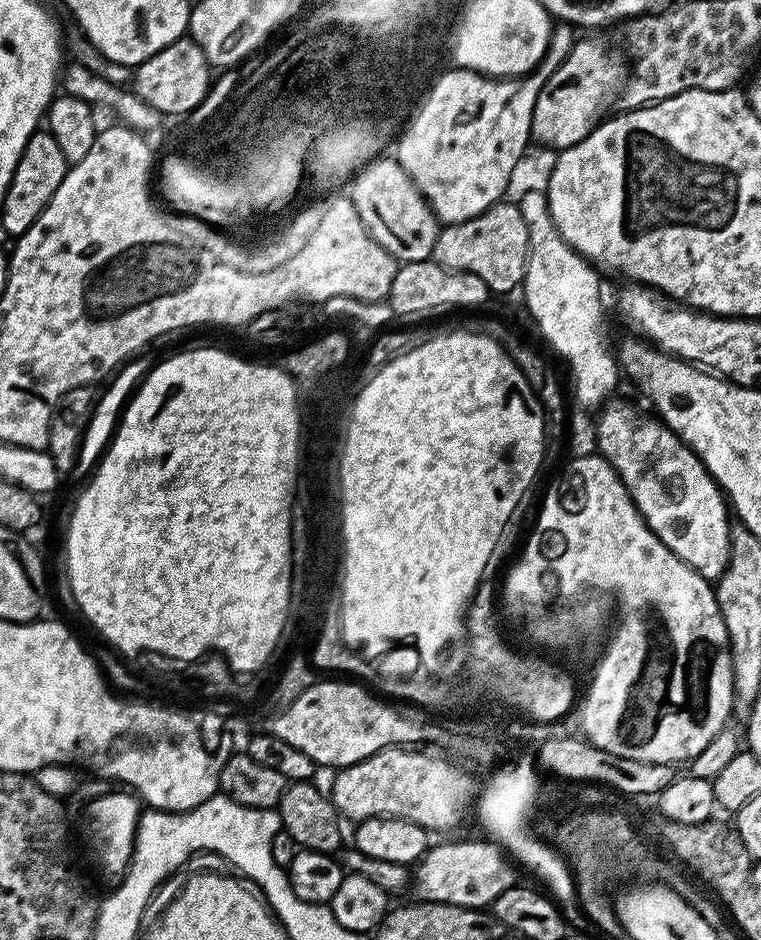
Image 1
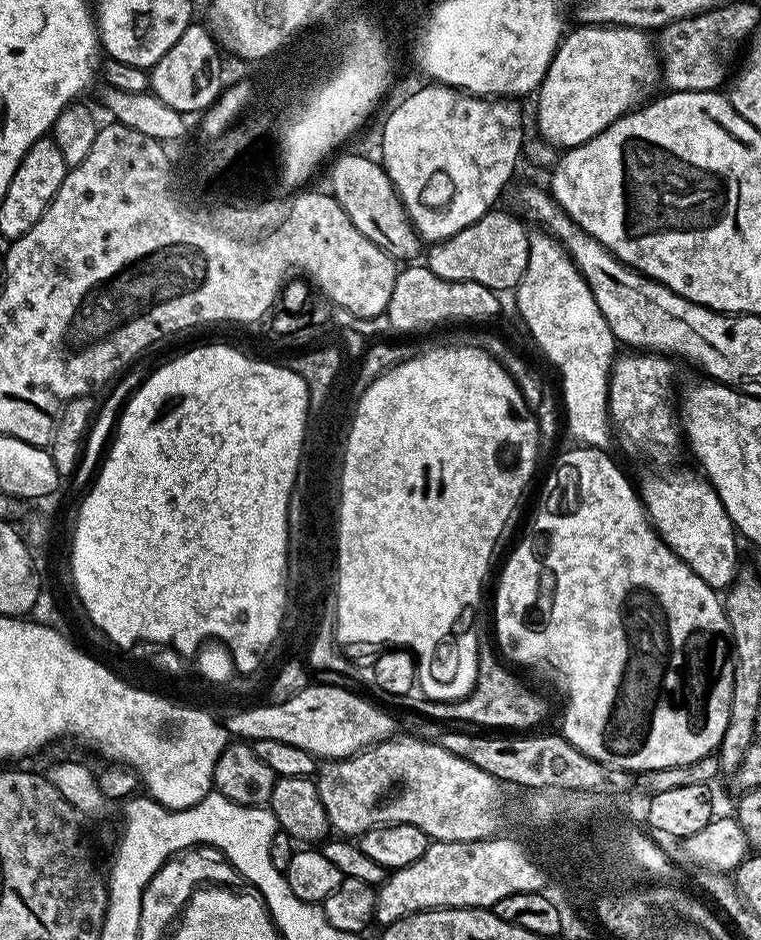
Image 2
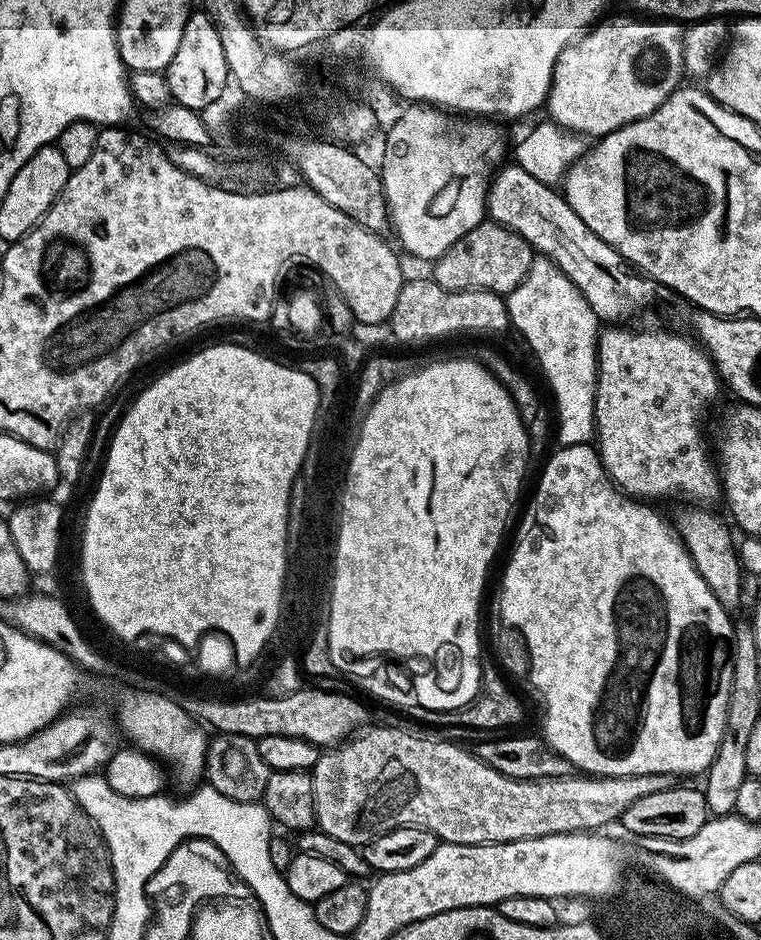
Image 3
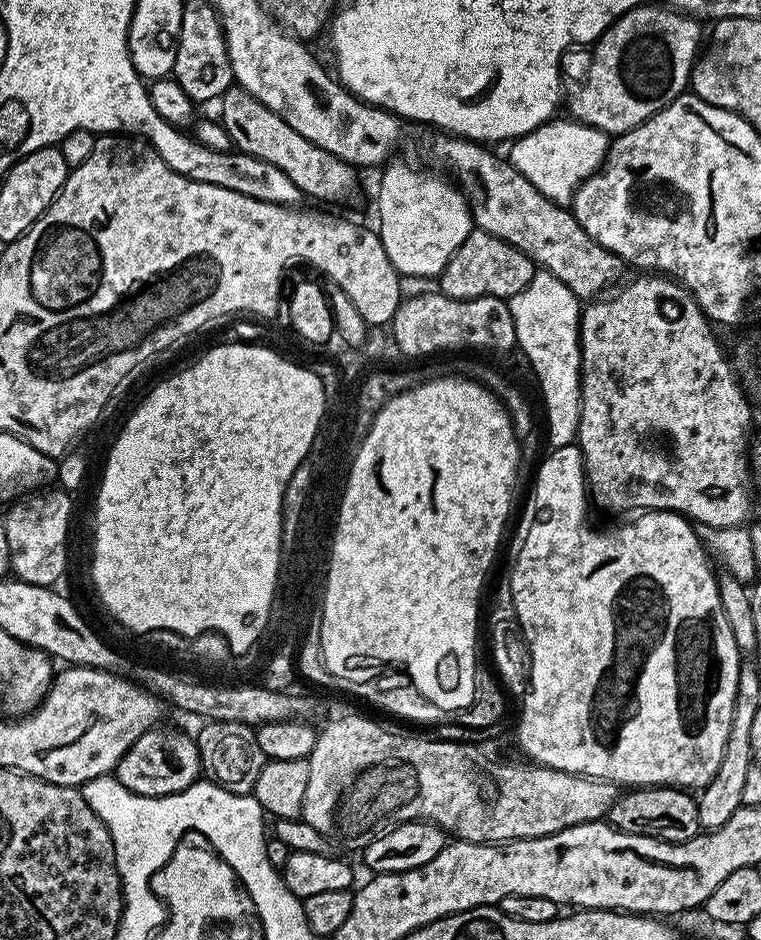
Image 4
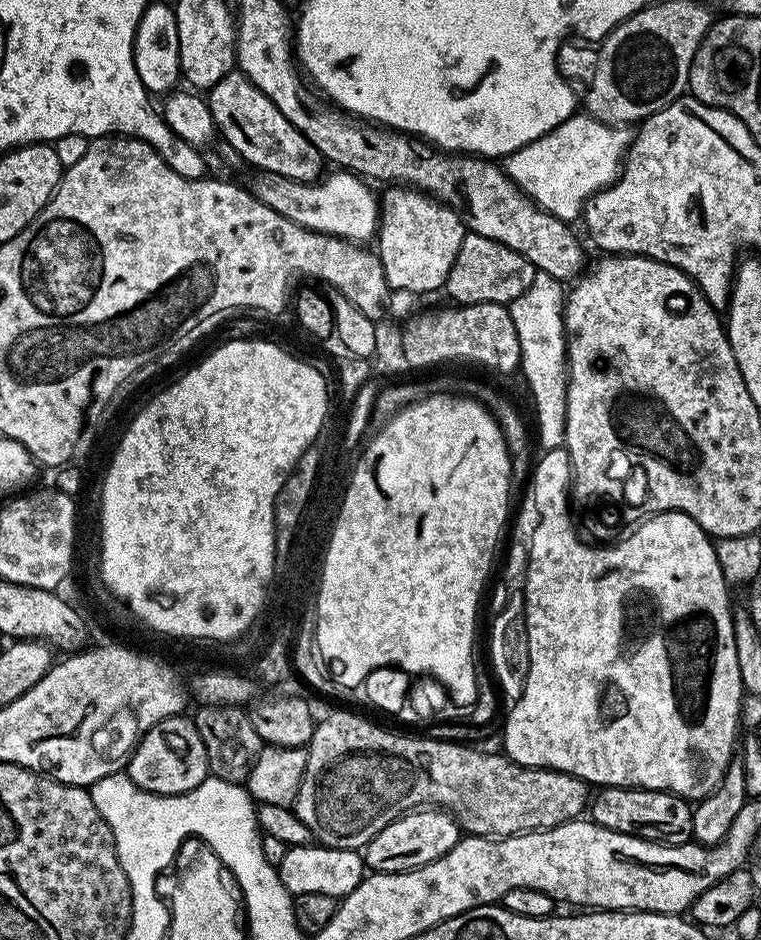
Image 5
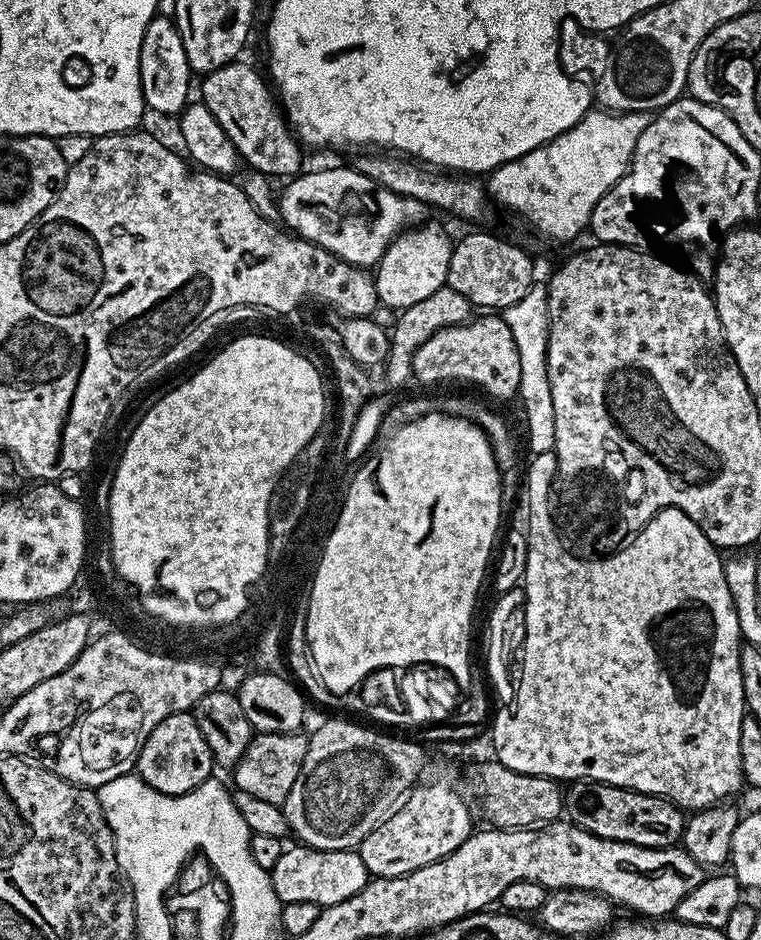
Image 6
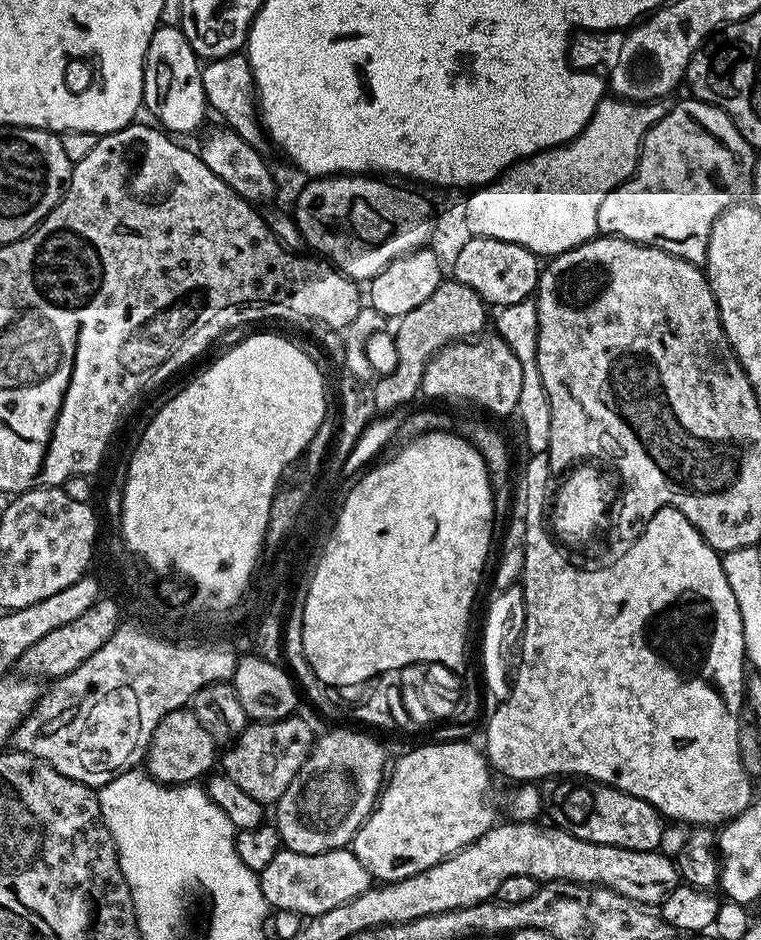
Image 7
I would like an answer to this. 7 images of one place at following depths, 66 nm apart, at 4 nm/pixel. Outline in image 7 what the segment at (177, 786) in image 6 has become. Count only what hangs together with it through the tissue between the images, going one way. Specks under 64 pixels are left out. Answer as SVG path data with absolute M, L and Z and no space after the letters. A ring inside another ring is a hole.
M179 708L159 720L152 735L151 746L146 757L146 770L152 779L168 787L195 783L204 774L209 775L215 760L217 763L218 745L213 736L190 708Z

